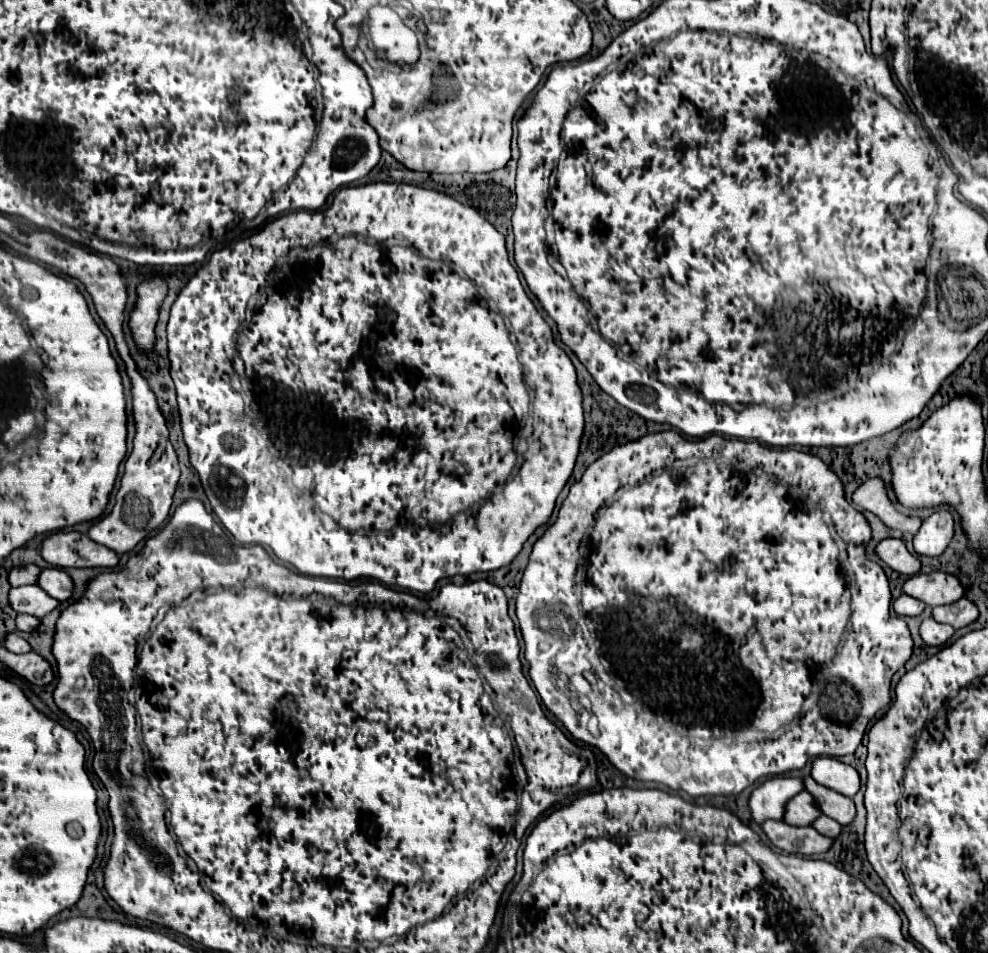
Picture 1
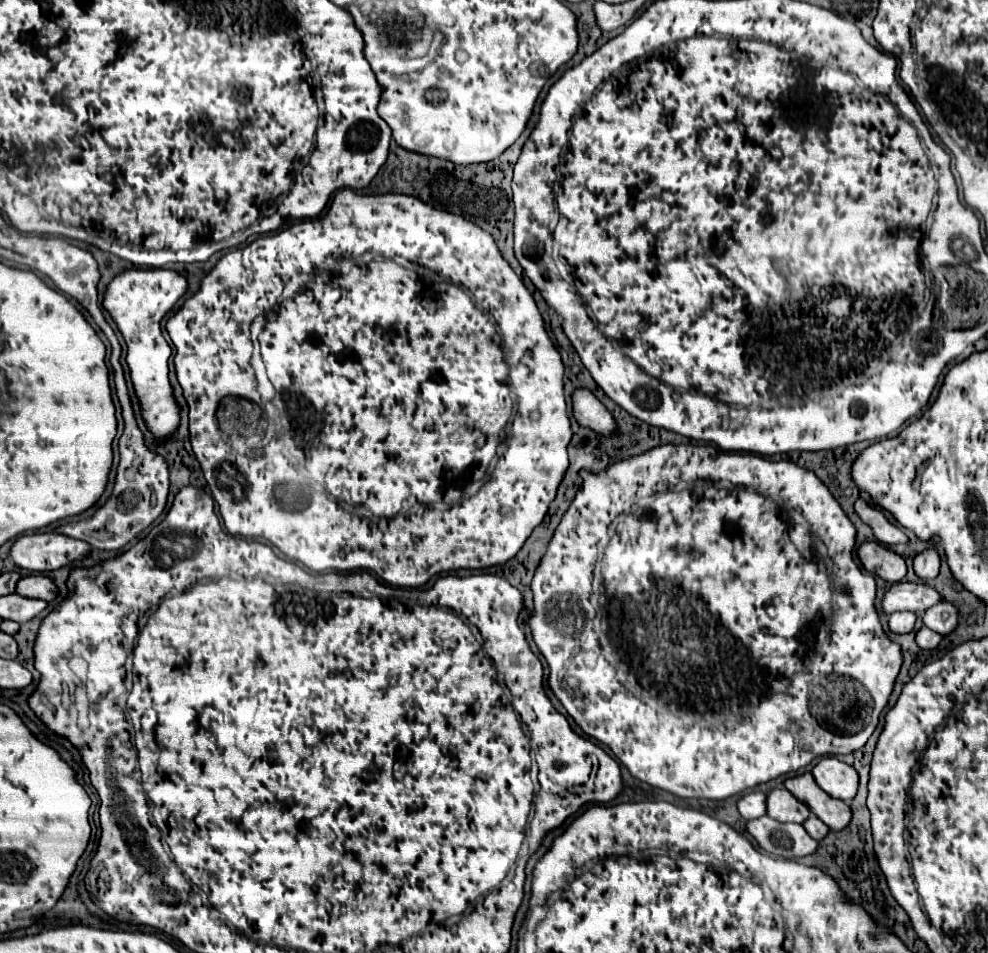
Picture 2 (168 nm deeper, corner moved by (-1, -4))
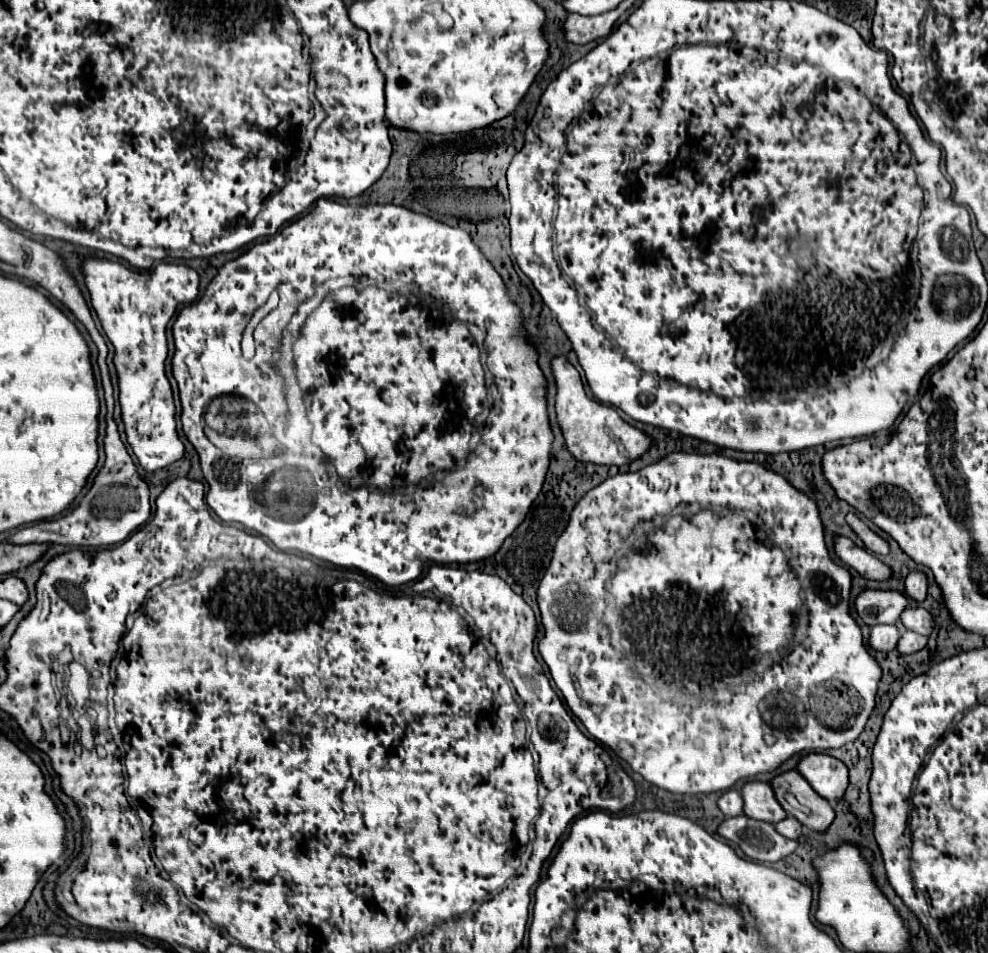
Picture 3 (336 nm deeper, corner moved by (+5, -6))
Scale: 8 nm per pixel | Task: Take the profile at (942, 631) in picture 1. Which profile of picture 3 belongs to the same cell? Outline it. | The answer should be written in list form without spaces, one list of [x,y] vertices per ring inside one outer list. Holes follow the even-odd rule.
[[[905,632],[897,644],[897,650],[901,654],[913,654],[913,652],[919,652],[927,646],[927,638],[921,636],[921,634],[915,634],[915,632]]]

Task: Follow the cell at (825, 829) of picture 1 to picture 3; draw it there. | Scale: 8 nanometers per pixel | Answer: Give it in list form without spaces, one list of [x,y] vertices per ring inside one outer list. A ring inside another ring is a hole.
[[[789,816],[789,818],[785,818],[783,822],[775,824],[775,828],[781,830],[781,834],[783,834],[785,838],[795,838],[795,840],[801,836],[801,830],[803,830],[801,822],[797,822],[797,818],[793,818],[793,816]]]

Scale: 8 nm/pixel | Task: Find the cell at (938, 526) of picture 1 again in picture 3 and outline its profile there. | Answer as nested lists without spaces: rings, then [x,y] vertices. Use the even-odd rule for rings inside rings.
[[[911,572],[905,578],[905,590],[913,600],[925,600],[927,596],[927,576],[923,572]]]

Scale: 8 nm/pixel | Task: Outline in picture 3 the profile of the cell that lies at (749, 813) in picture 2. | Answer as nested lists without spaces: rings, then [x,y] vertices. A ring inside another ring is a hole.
[[[735,790],[725,792],[725,794],[719,798],[717,806],[721,808],[721,812],[723,812],[727,818],[731,818],[731,816],[741,816],[741,814],[743,814],[743,798],[741,798],[741,794],[735,792]]]

